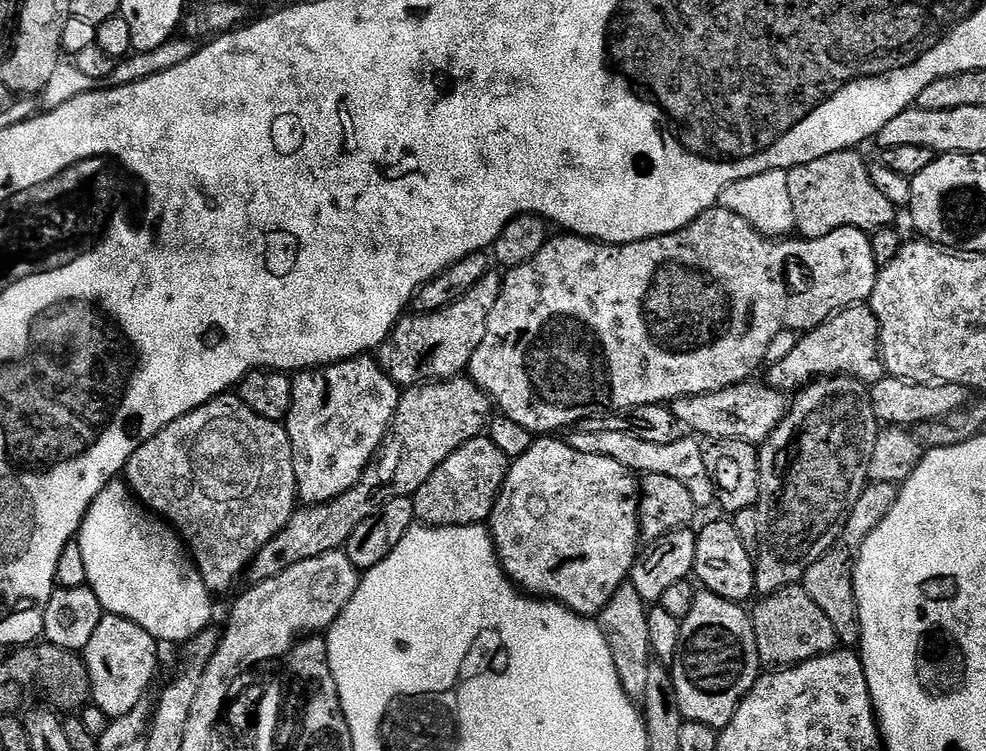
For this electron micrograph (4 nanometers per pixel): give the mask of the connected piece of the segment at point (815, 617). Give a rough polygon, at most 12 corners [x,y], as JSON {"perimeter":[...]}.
{"perimeter":[[800,584],[750,615],[765,669],[837,651],[836,631]]}

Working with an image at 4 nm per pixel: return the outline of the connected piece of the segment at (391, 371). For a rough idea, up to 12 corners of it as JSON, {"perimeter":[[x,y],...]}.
{"perimeter":[[502,283],[405,314],[378,349],[401,389],[468,372]]}

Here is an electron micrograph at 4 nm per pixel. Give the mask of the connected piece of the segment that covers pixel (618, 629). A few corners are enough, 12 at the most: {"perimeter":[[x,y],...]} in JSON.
{"perimeter":[[626,582],[598,617],[622,690],[646,694],[648,609]]}

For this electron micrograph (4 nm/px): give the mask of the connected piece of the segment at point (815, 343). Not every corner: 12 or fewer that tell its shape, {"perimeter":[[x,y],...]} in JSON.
{"perimeter":[[851,304],[767,369],[792,394],[826,376],[884,379],[880,323]]}

